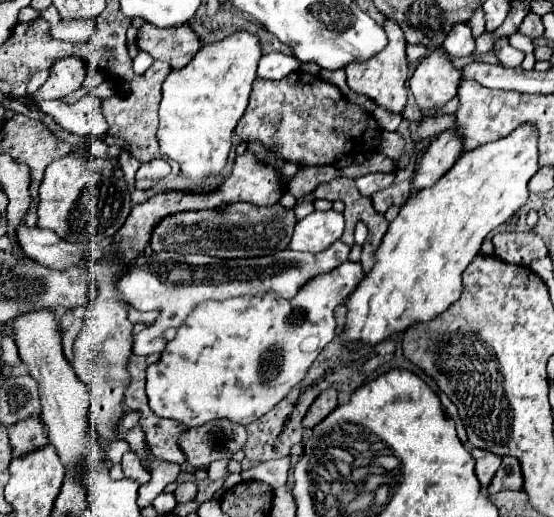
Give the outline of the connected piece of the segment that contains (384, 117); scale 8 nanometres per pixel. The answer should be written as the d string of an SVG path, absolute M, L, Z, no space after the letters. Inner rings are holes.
M377 107L372 116L379 123L381 130L394 132L403 120L402 114L392 114L384 108Z

